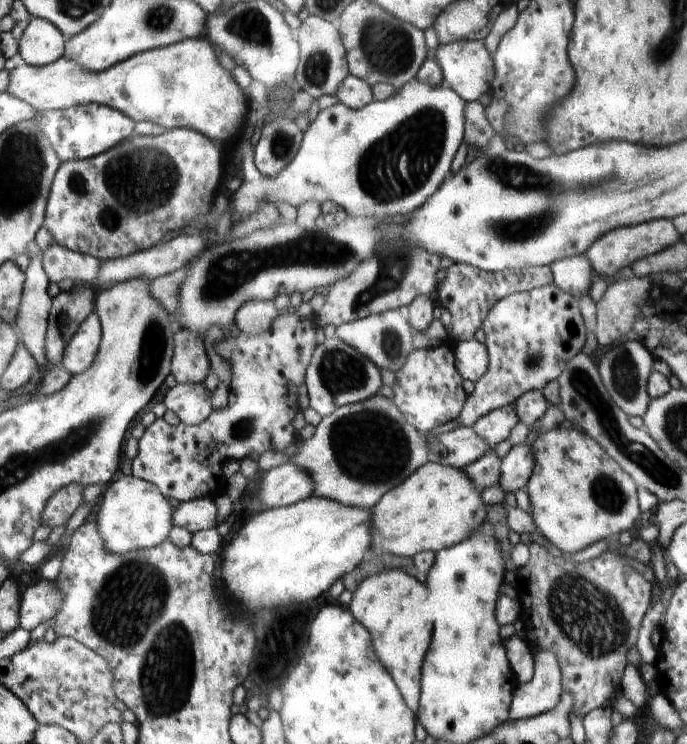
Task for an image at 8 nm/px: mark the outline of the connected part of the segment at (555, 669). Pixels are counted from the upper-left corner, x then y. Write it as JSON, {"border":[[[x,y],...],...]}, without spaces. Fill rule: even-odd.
{"border":[[[533,650],[533,678],[513,692],[509,718],[535,718],[559,706],[563,692],[561,668],[551,650]]]}

